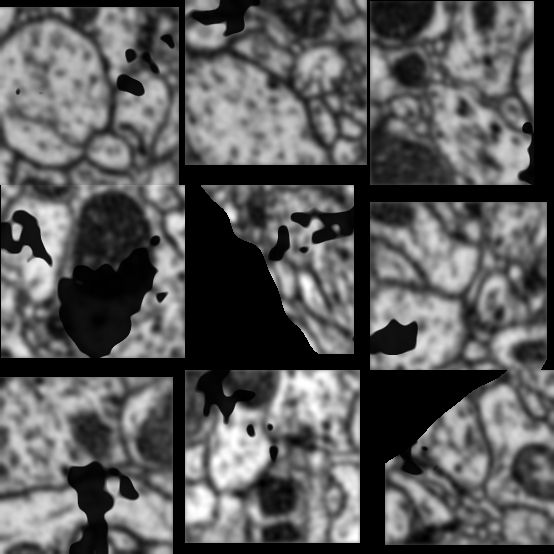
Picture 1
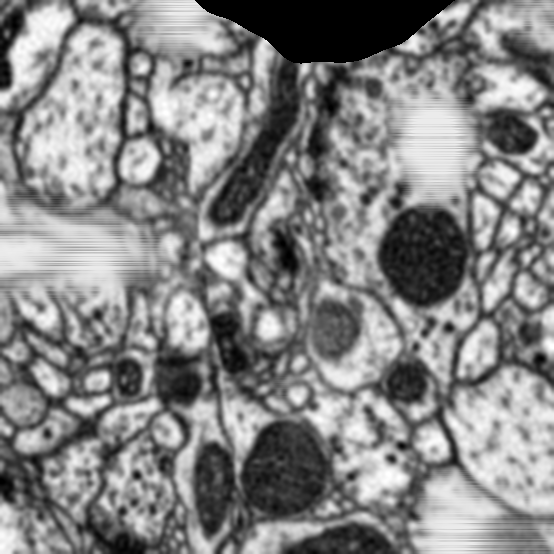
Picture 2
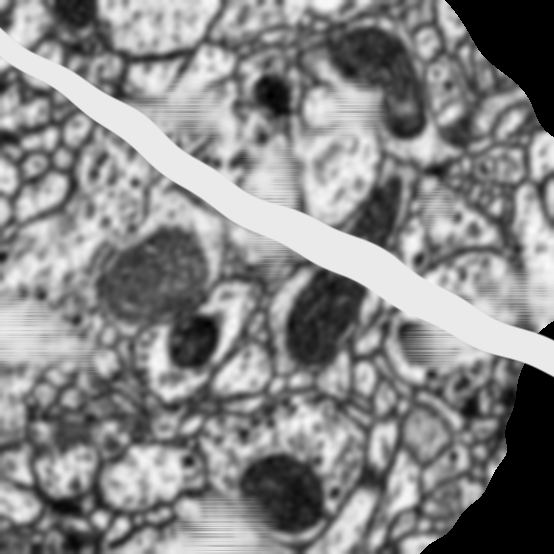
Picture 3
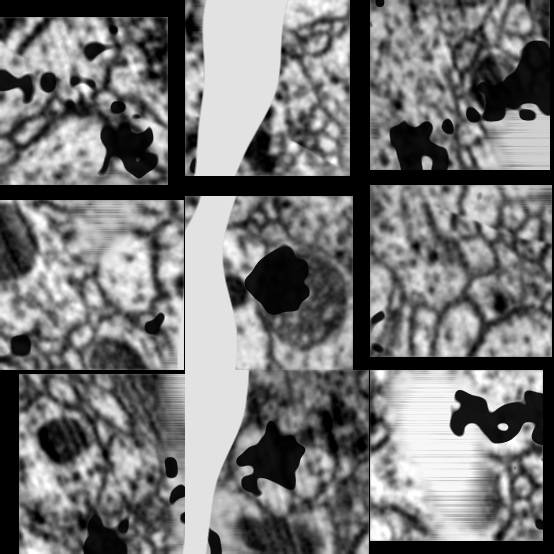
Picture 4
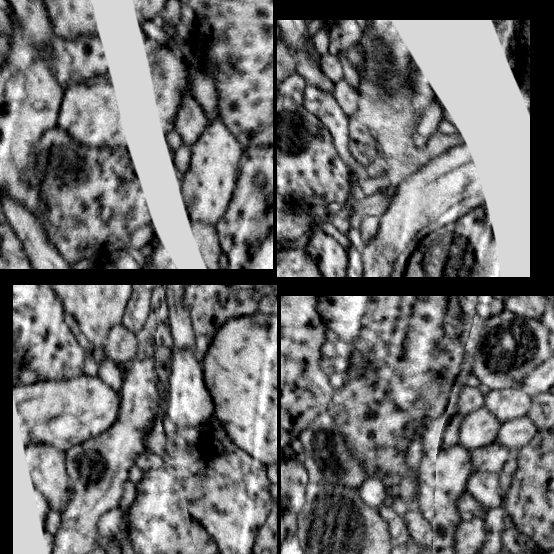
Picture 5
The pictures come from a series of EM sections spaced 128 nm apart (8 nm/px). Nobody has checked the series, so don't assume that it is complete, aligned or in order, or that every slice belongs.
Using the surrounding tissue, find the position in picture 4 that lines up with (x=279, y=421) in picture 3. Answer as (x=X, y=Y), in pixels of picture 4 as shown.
(x=54, y=285)

